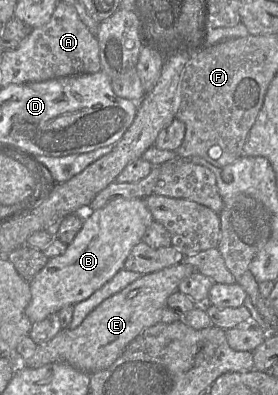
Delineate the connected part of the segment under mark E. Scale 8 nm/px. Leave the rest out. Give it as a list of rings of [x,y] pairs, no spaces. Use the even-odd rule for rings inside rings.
[[[181,262],[157,272],[142,274],[123,290],[105,299],[77,328],[61,329],[51,340],[37,344],[34,354],[22,359],[22,363],[29,368],[39,368],[61,362],[90,374],[107,369],[142,331],[161,322],[162,309],[167,306],[168,297],[179,291],[181,281],[194,272],[198,271],[193,266]]]

